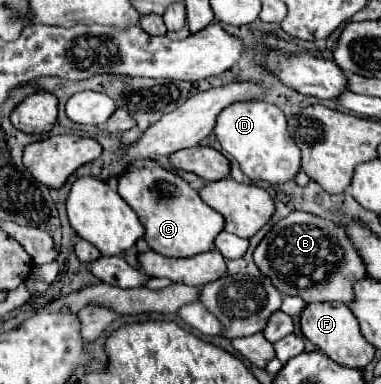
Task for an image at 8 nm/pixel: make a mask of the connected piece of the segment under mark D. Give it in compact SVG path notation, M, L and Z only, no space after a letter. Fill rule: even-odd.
M240 102L228 106L224 114L220 114L216 130L214 130L222 148L236 158L240 170L252 180L266 180L272 184L284 184L296 178L300 172L300 148L290 138L286 130L286 116L274 104L260 102Z

